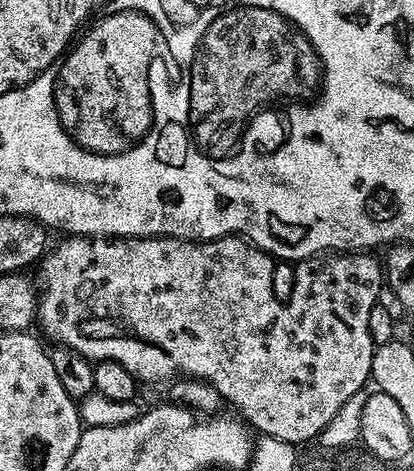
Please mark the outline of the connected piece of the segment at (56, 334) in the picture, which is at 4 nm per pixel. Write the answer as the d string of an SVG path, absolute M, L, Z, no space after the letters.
M68 236L56 249L53 247L51 251L47 253L39 261L38 269L40 268L40 280L38 279L38 324L39 327L44 327L43 335L50 339L56 340L57 345L74 350L78 354L82 354L90 361L97 360L113 360L114 362L122 362L122 366L126 366L126 370L130 370L130 374L136 376L137 381L144 382L144 380L168 380L175 372L185 372L188 376L193 376L196 380L205 380L218 395L224 400L229 400L234 407L235 411L239 413L241 417L257 433L265 436L273 436L276 439L281 439L282 442L288 442L295 446L302 446L307 440L315 441L319 437L320 431L328 425L330 418L334 418L334 414L338 414L338 410L343 404L350 398L354 398L354 394L365 391L366 385L369 383L372 374L372 353L374 351L374 343L372 344L372 311L376 312L378 305L377 300L380 294L380 288L386 284L386 273L382 267L381 261L375 260L375 255L365 254L363 251L357 250L351 254L328 254L323 258L317 259L315 262L309 263L308 268L308 280L312 283L312 289L309 290L308 296L304 293L304 290L297 291L296 295L291 296L288 301L282 301L278 298L274 298L274 290L272 289L272 266L274 263L273 257L268 253L256 248L254 245L249 244L247 240L238 236L223 236L221 240L175 240L172 236L125 236L123 238L93 238L90 236Z

